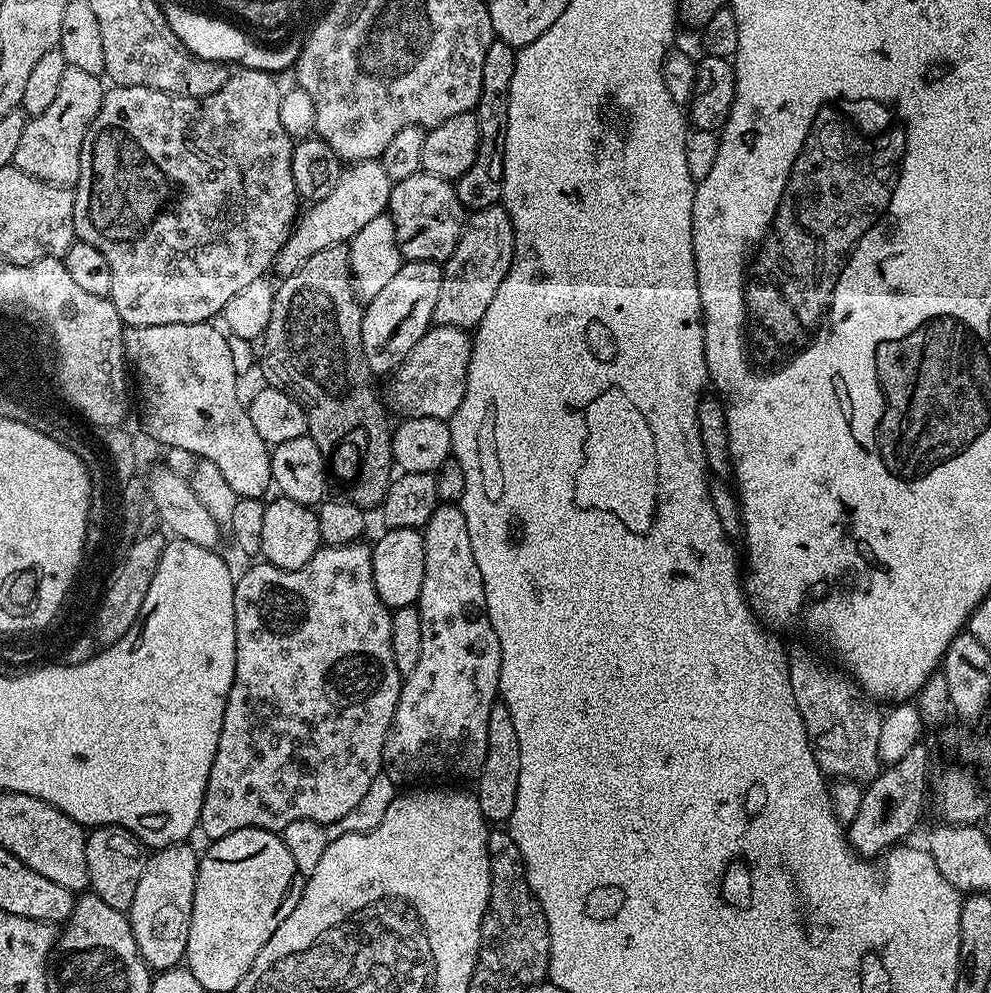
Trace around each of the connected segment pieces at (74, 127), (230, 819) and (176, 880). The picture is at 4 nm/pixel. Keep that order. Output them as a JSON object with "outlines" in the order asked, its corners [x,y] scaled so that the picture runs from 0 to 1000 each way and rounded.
{"outlines":[[[[68,68],[63,75],[54,104],[25,124],[12,165],[18,171],[51,185],[76,187],[81,174],[83,143],[103,107],[106,92],[107,85],[102,78],[78,68]]],[[[370,547],[325,550],[309,570],[292,576],[269,566],[258,567],[262,568],[241,577],[237,585],[238,682],[200,831],[211,847],[249,834],[283,840],[301,824],[330,832],[357,816],[373,788],[384,780],[390,739],[404,702],[406,682],[398,671],[396,616],[377,594],[375,554]]],[[[193,849],[173,850],[166,854],[158,854],[149,862],[147,872],[143,876],[143,885],[139,887],[139,897],[135,899],[135,908],[128,916],[129,927],[133,931],[133,940],[139,949],[139,957],[143,961],[143,965],[148,969],[149,974],[157,979],[166,979],[169,975],[179,974],[187,966],[190,958],[190,942],[192,941],[192,920],[196,916],[196,888],[200,884],[200,872],[202,871],[202,863],[199,855],[193,854]]]]}

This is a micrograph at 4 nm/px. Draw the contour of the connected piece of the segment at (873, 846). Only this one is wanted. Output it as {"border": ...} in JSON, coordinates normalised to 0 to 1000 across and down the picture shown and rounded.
{"border":[[[925,751],[910,763],[910,767],[895,770],[879,790],[872,794],[870,812],[855,831],[856,849],[873,864],[884,864],[907,851],[924,834],[932,818],[932,801],[938,798],[938,760],[932,751]]]}

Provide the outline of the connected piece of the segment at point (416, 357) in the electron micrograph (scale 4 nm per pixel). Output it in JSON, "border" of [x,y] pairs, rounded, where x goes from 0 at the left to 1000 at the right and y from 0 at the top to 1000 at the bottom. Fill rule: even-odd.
{"border":[[[440,326],[432,331],[429,338],[418,348],[412,360],[400,372],[392,387],[391,402],[405,416],[405,420],[421,419],[422,421],[442,421],[455,424],[456,418],[462,413],[466,401],[470,397],[470,377],[476,360],[476,341],[469,331],[459,330],[456,326]]]}

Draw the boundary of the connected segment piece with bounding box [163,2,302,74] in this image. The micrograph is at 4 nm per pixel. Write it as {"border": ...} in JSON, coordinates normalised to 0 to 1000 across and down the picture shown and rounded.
{"border":[[[171,2],[164,5],[165,16],[170,19],[172,30],[180,34],[180,38],[193,50],[197,56],[206,60],[220,60],[233,62],[238,66],[259,68],[265,73],[283,75],[286,68],[294,69],[303,57],[304,41],[291,40],[284,48],[265,48],[257,44],[246,32],[241,32],[234,24],[226,20],[217,20],[206,12],[197,12],[194,6],[174,5]]]}

